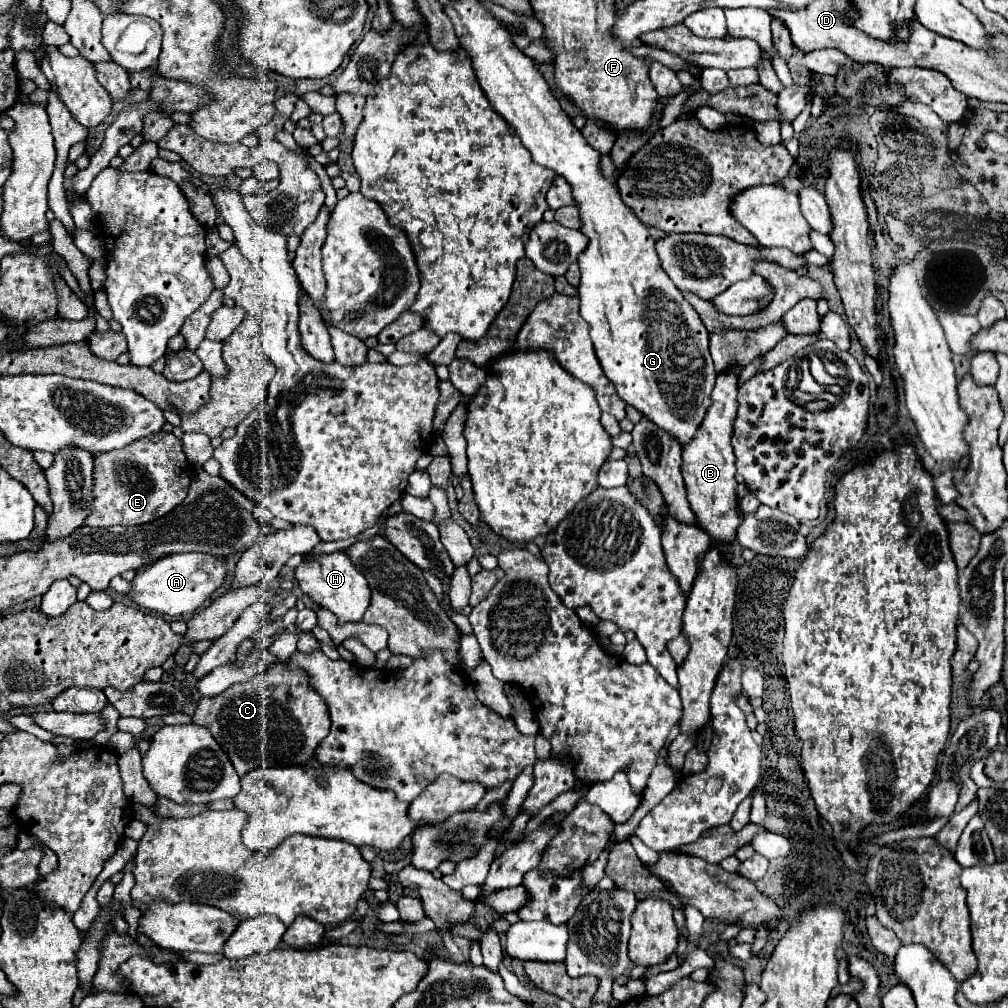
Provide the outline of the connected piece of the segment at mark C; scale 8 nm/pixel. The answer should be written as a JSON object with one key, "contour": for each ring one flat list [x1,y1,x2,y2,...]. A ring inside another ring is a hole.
{"contour":[[272,667,272,669,268,669,266,673,262,673,262,675,258,675,258,677,254,677,254,679,250,679,250,681,246,681,246,683,236,683,234,687,230,687,230,689,226,689,222,695,216,695,216,697,212,697,212,699,200,699,200,703,198,703,198,709,196,709,196,713,192,715,192,719,194,719,194,723,198,723,198,725,202,725,202,727,206,727,212,735,214,735,214,739,222,745,222,749,228,753,228,757,230,757,230,761,232,761,232,765,234,765,234,769,236,769,236,773,238,775,244,775,246,771,252,771,252,769,256,769,258,765,262,765,262,767,290,767,290,765,298,765,298,763,306,763,306,761,310,761,312,757,314,757,314,749,318,747,318,743,328,735,328,731,330,731,330,715,328,715,328,705,326,705,326,701,310,687,310,681,308,681,308,675,306,675,306,671,290,671,290,669,286,669,286,667]]}

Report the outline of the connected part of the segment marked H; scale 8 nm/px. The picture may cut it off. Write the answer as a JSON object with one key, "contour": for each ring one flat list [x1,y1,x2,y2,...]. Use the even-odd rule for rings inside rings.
{"contour":[[334,551,334,553,322,553,310,561,302,561,296,569,294,569,294,577,302,589,302,593,306,593,314,603,318,603,320,607,330,609,340,623,348,623,348,621,360,621,364,611,370,605,370,587,368,581,364,579,362,573,356,571,356,567,352,565,350,557,346,555,346,551]]}

